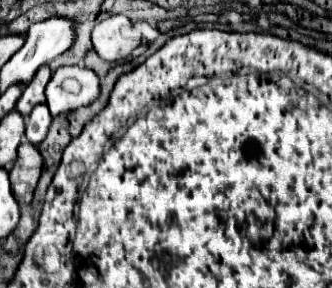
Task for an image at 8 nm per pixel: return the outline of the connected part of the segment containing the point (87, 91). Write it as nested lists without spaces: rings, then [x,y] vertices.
[[[61,66],[47,84],[47,106],[53,116],[95,102],[99,76],[83,66]]]

